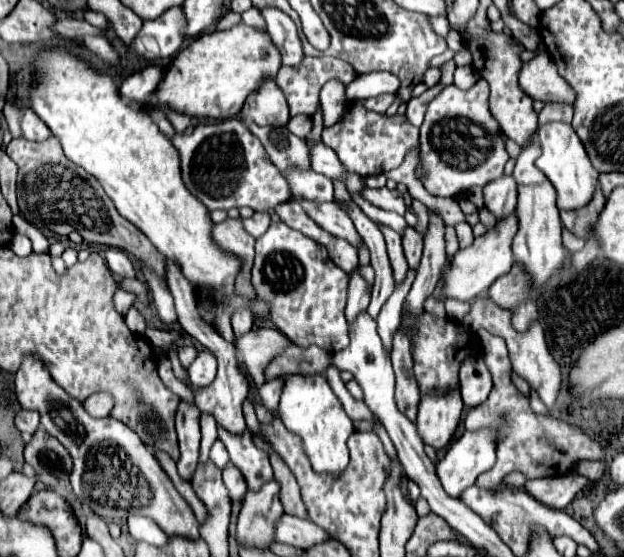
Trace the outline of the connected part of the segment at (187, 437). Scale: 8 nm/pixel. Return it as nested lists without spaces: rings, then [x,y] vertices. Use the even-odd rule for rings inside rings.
[[[181,401],[177,409],[177,435],[179,435],[179,447],[181,447],[181,459],[177,461],[177,471],[183,481],[191,481],[195,469],[197,469],[197,457],[199,457],[199,417],[195,405],[187,405]]]

